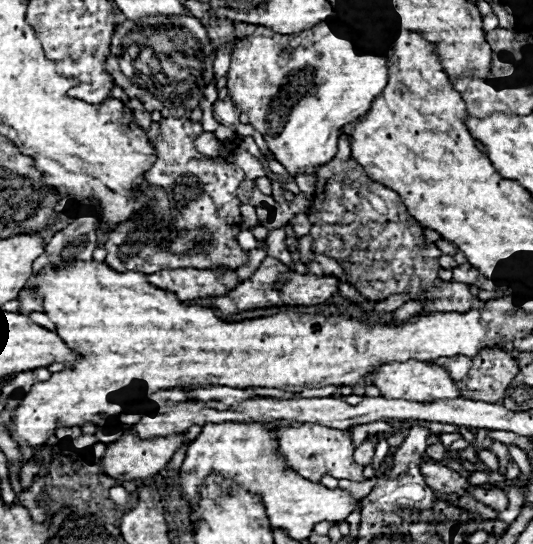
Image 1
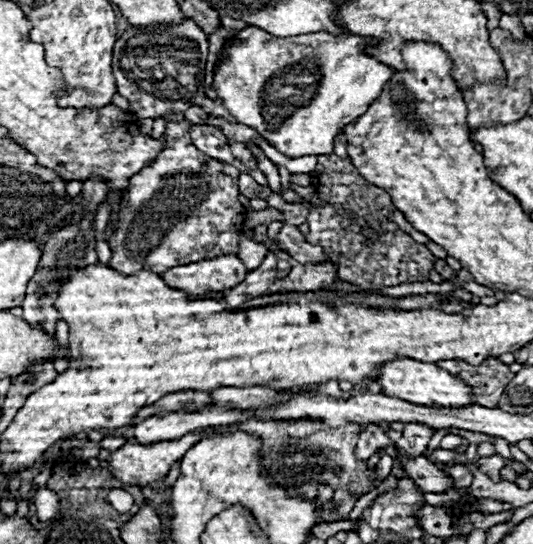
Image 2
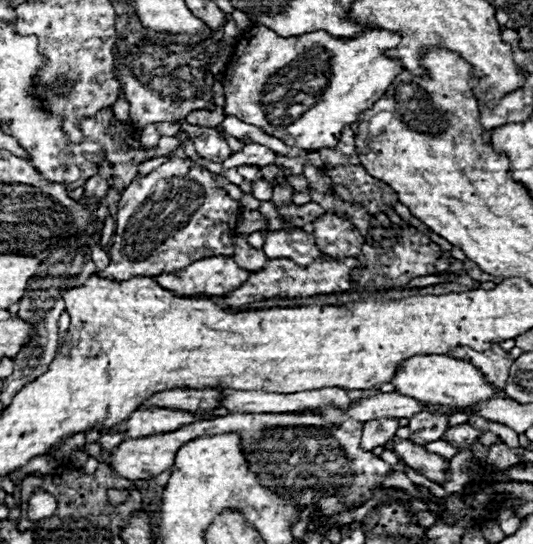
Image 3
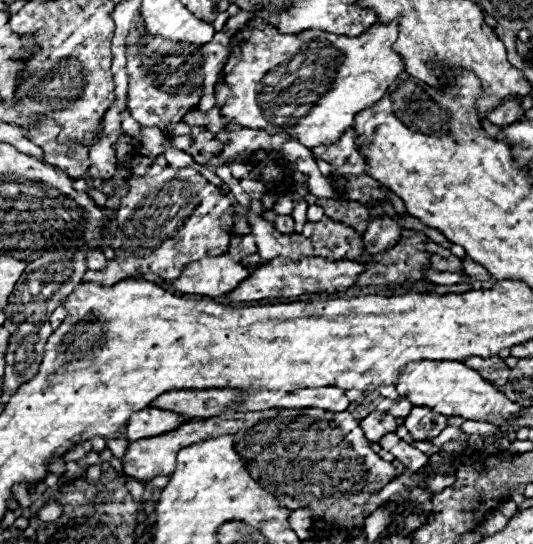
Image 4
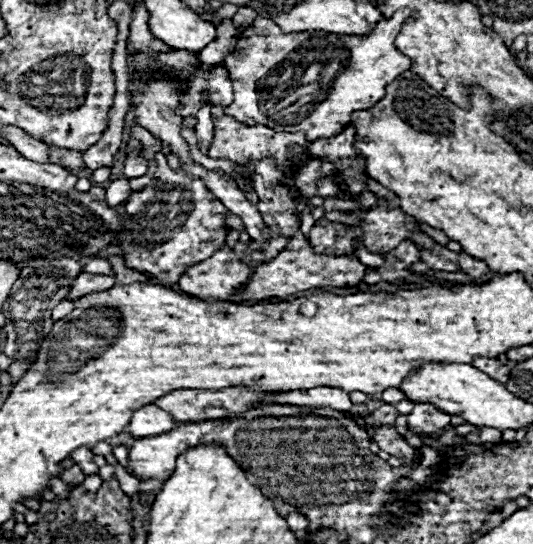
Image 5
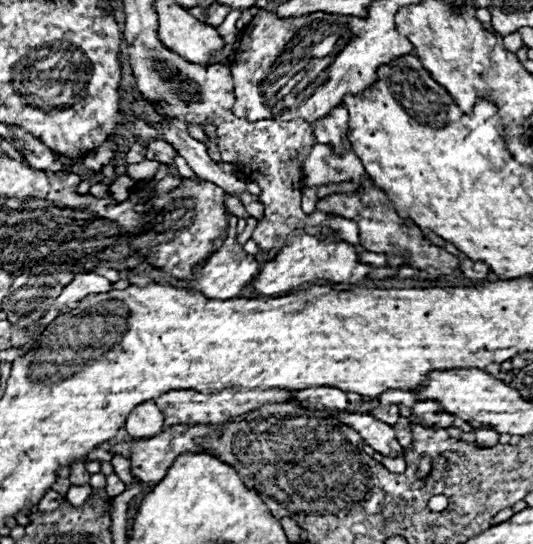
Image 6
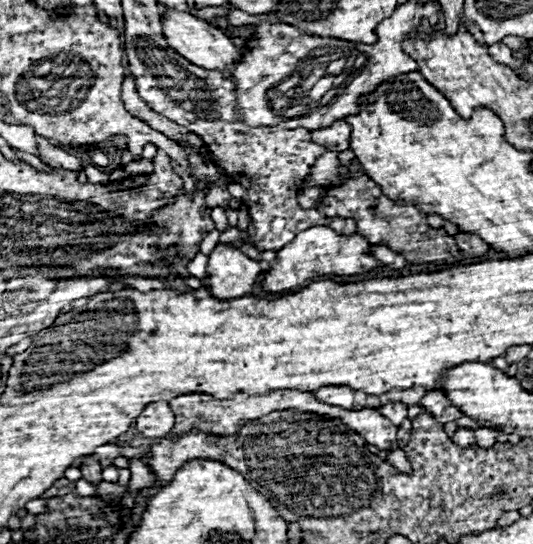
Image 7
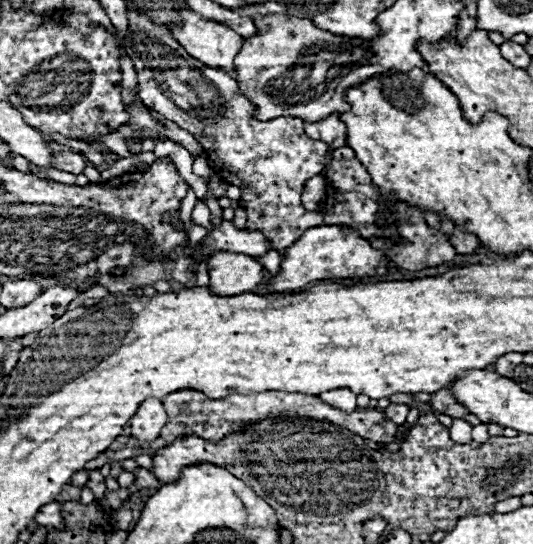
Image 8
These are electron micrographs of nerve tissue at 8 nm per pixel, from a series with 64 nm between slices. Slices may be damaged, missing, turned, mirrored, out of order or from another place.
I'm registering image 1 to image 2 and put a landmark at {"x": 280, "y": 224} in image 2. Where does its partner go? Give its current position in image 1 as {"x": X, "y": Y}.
{"x": 280, "y": 231}

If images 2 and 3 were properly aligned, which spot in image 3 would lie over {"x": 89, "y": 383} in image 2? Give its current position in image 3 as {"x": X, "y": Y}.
{"x": 88, "y": 374}

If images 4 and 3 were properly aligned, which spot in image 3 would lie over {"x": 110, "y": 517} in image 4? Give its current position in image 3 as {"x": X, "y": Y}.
{"x": 103, "y": 517}

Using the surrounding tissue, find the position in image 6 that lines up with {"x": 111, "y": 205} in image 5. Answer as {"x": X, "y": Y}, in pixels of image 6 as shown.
{"x": 115, "y": 209}

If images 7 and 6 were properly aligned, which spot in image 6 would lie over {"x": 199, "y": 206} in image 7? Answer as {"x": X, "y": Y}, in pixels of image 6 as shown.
{"x": 208, "y": 205}

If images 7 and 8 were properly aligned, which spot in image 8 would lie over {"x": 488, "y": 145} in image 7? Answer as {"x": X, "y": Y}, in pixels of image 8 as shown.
{"x": 493, "y": 147}

